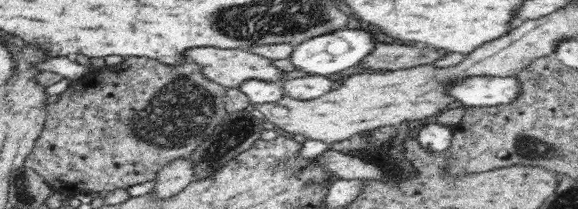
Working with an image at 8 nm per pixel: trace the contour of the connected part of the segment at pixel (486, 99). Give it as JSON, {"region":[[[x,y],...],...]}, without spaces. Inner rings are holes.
{"region":[[[492,76],[465,78],[451,90],[457,97],[457,102],[463,107],[509,105],[523,92],[524,86],[519,77]]]}

